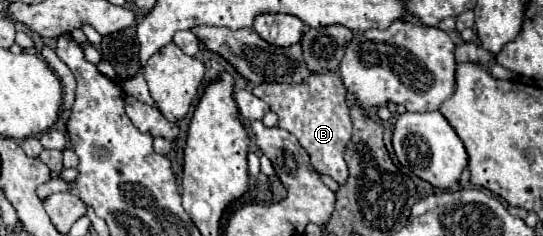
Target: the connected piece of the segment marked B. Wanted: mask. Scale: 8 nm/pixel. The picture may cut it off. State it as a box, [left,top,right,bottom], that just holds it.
[252,72,352,184]

